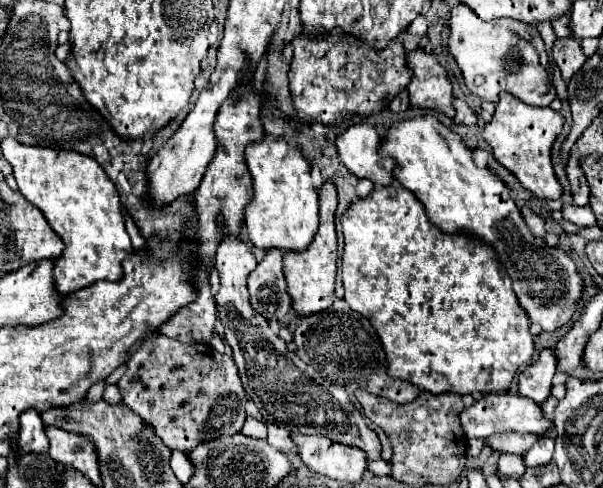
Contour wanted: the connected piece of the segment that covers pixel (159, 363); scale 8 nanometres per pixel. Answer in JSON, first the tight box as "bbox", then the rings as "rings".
{"bbox":[117,334,245,452],"rings":[[[163,334],[147,338],[139,350],[129,358],[127,372],[117,382],[123,396],[123,404],[145,418],[147,424],[155,428],[155,434],[165,442],[165,446],[175,452],[191,452],[199,444],[215,440],[219,436],[233,436],[241,432],[245,422],[245,390],[239,380],[237,366],[231,356],[215,352],[209,344],[201,342],[177,342]]]}

